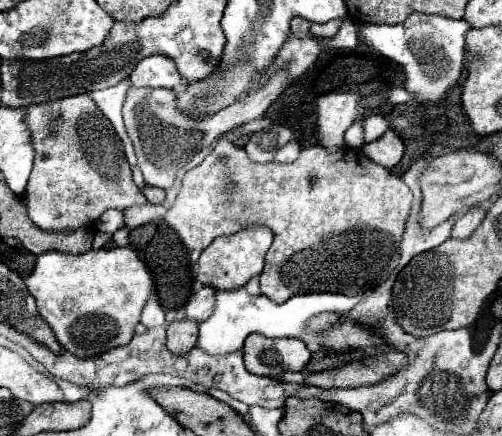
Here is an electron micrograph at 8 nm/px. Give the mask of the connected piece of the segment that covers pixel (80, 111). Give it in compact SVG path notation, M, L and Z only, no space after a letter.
M88 93L28 105L24 121L32 133L32 147L36 151L24 199L28 217L40 229L80 229L98 221L108 209L124 211L132 205L148 203L132 181L126 155L122 159L122 141Z

